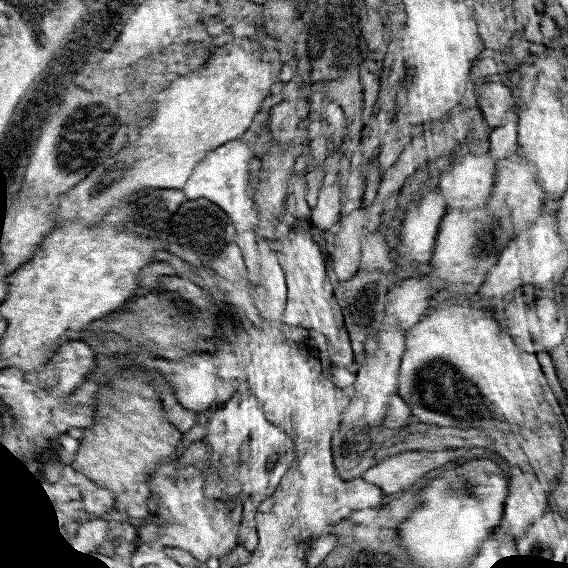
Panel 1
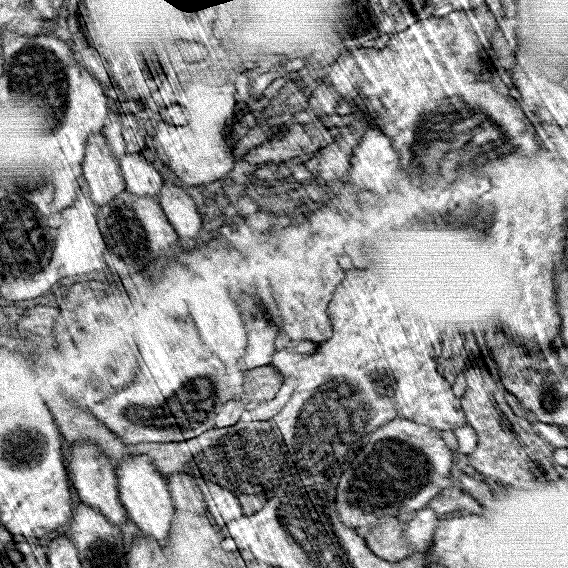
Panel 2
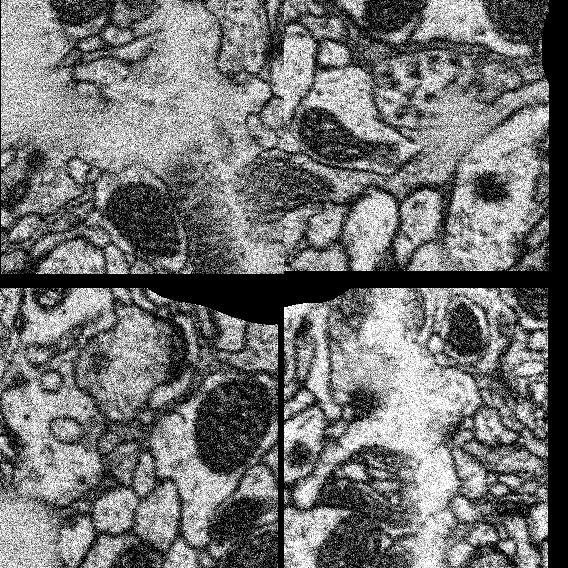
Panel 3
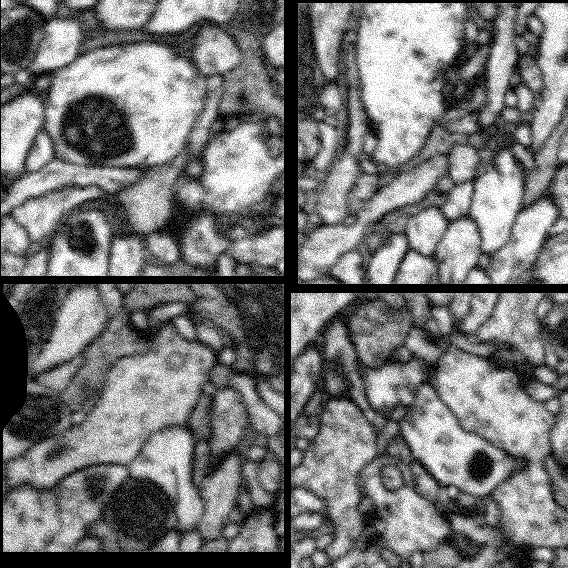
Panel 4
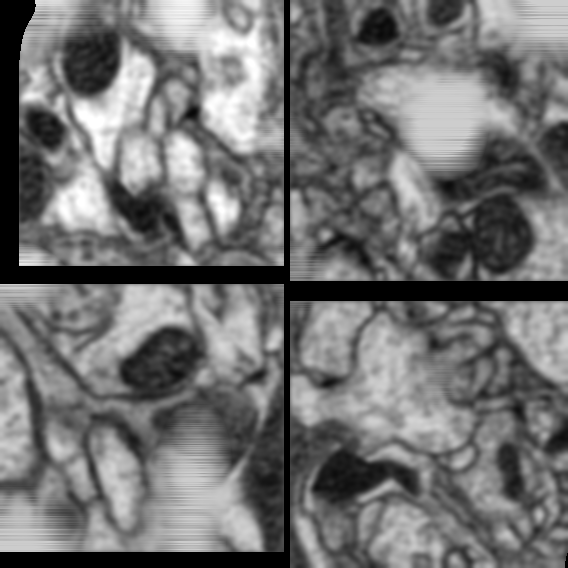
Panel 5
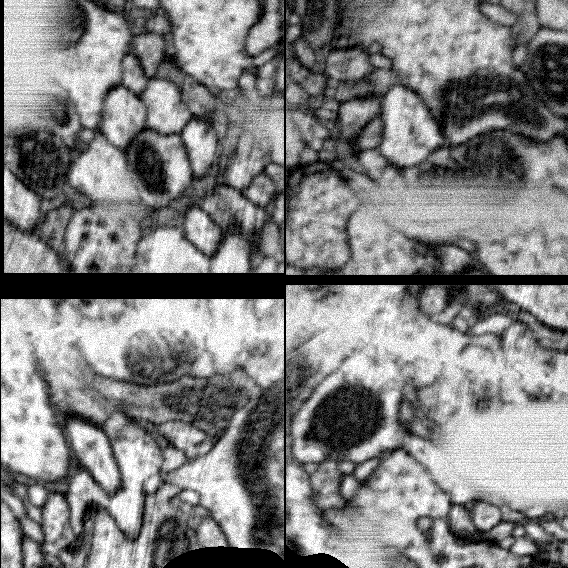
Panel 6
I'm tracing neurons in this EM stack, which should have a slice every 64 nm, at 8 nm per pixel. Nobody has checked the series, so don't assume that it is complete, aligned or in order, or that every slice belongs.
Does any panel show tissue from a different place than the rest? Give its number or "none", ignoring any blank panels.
none

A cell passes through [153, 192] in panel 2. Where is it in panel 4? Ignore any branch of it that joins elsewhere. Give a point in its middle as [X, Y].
[426, 230]

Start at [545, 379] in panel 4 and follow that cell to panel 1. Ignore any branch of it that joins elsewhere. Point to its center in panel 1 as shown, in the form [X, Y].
[321, 344]

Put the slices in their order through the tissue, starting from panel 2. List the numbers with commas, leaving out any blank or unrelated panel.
2, 3, 5, 6, 1, 4

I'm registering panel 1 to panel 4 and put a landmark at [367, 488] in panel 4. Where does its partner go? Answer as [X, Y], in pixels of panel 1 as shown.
[159, 488]

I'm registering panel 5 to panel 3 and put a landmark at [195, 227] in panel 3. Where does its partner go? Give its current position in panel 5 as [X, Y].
[299, 475]

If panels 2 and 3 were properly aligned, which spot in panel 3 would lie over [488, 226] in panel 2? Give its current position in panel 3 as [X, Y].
[58, 6]

